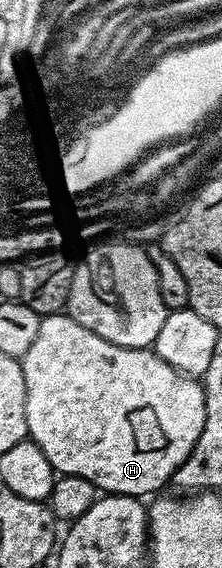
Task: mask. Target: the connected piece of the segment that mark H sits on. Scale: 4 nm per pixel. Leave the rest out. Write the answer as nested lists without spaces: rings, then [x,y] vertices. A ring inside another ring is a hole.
[[[69,314],[48,315],[43,318],[40,330],[36,332],[36,341],[32,341],[28,353],[20,360],[24,373],[24,385],[26,386],[26,430],[31,443],[36,444],[48,457],[48,461],[54,466],[58,475],[75,475],[84,477],[84,481],[92,481],[99,492],[111,495],[133,495],[135,497],[153,496],[161,492],[165,483],[169,484],[178,472],[178,466],[192,453],[200,433],[204,429],[204,417],[206,406],[204,405],[204,389],[197,378],[185,375],[176,370],[168,361],[164,361],[153,350],[140,347],[121,347],[112,341],[104,341],[92,329],[84,329]]]

